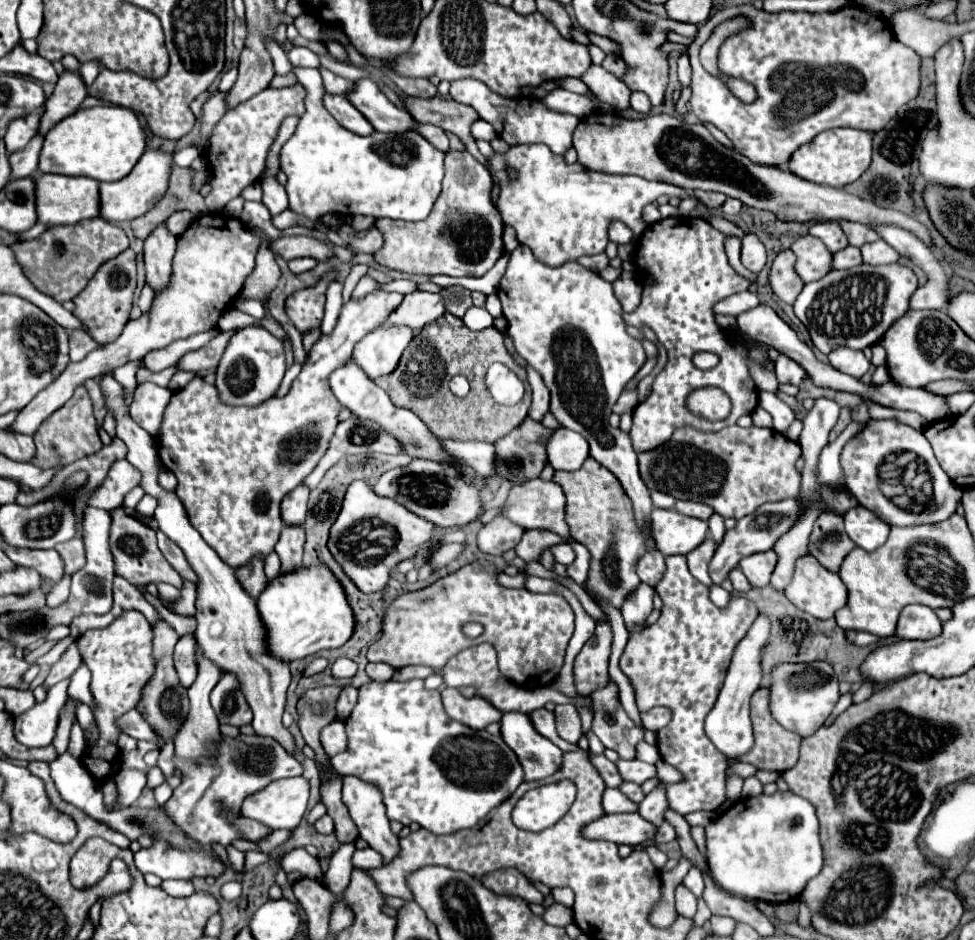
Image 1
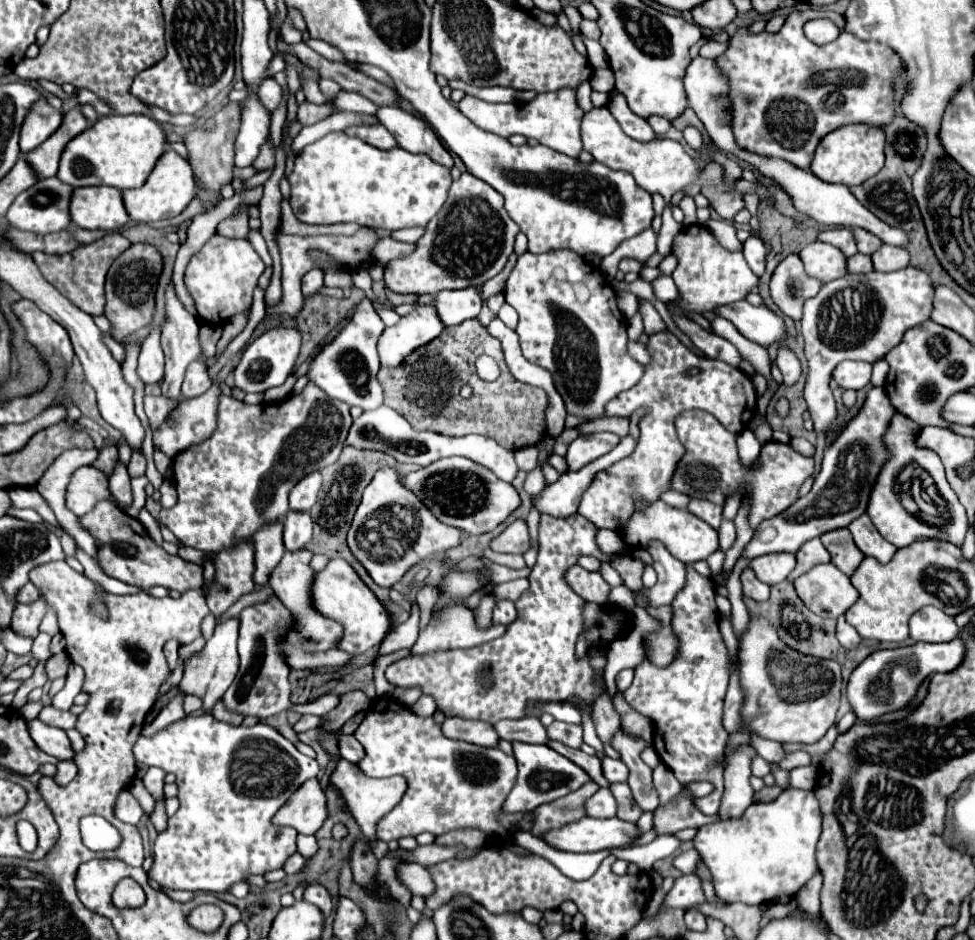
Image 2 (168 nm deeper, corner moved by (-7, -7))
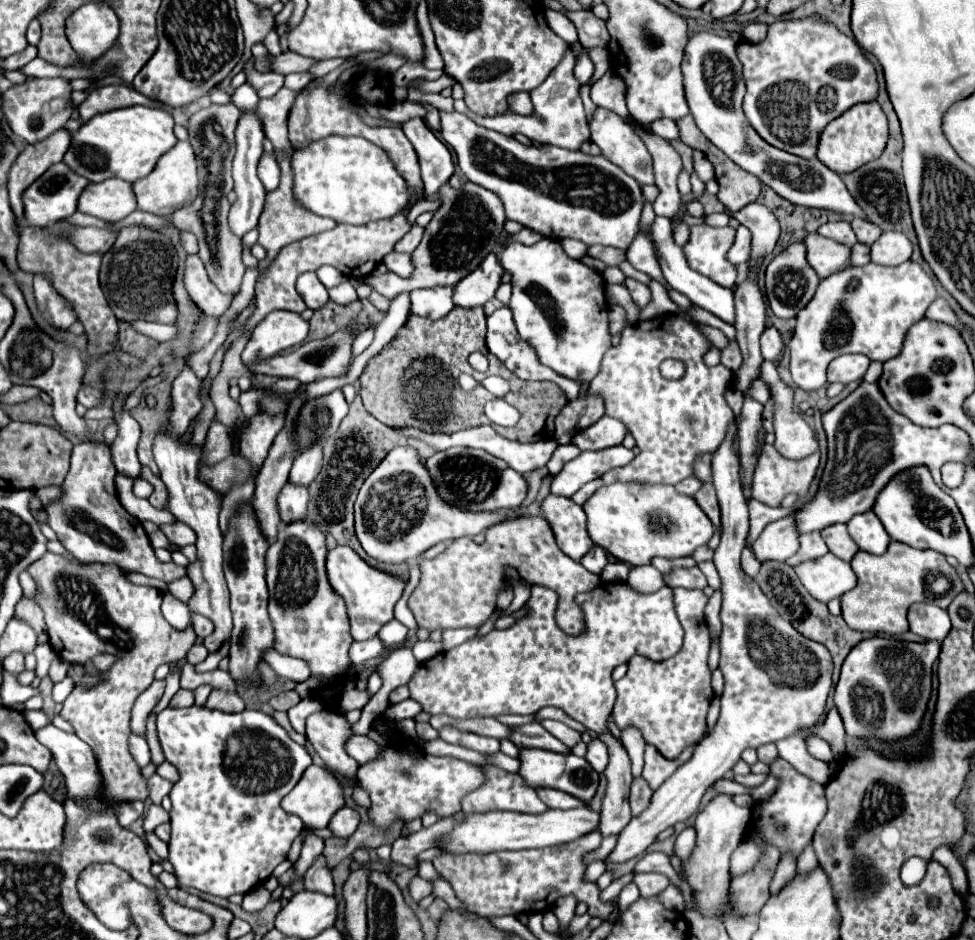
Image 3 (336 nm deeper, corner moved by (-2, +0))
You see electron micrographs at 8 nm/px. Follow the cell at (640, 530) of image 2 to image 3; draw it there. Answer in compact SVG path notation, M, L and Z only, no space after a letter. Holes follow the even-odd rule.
M614 482L598 488L584 504L588 516L588 536L594 544L606 548L616 560L644 566L652 558L692 556L698 546L704 546L714 534L710 518L700 510L692 496L676 492L668 484L628 484Z

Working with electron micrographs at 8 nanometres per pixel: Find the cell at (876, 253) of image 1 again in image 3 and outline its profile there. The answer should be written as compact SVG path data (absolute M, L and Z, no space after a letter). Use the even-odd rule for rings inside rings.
M882 232L872 244L872 262L882 266L898 266L912 254L912 244L902 232Z

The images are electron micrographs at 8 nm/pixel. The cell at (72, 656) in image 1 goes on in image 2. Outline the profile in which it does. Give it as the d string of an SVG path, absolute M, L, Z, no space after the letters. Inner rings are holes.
M59 653L59 655L47 659L47 677L51 681L57 677L65 677L67 669L69 669L69 659L65 653Z

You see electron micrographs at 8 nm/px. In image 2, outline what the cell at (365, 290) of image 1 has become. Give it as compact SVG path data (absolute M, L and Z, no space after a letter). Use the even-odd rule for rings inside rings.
M365 297L357 305L357 311L353 313L351 323L329 345L325 345L317 353L307 373L309 379L317 383L317 387L321 387L327 395L331 395L331 399L339 399L349 407L361 407L363 411L377 409L379 403L383 403L383 387L377 381L379 357L377 357L375 343L383 333L383 329L385 325L381 317L373 309L371 301Z

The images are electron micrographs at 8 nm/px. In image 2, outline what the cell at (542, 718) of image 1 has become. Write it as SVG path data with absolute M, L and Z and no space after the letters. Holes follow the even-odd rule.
M537 717L523 719L501 719L495 723L495 731L501 739L507 741L523 741L523 743L547 743L547 729L541 725Z

